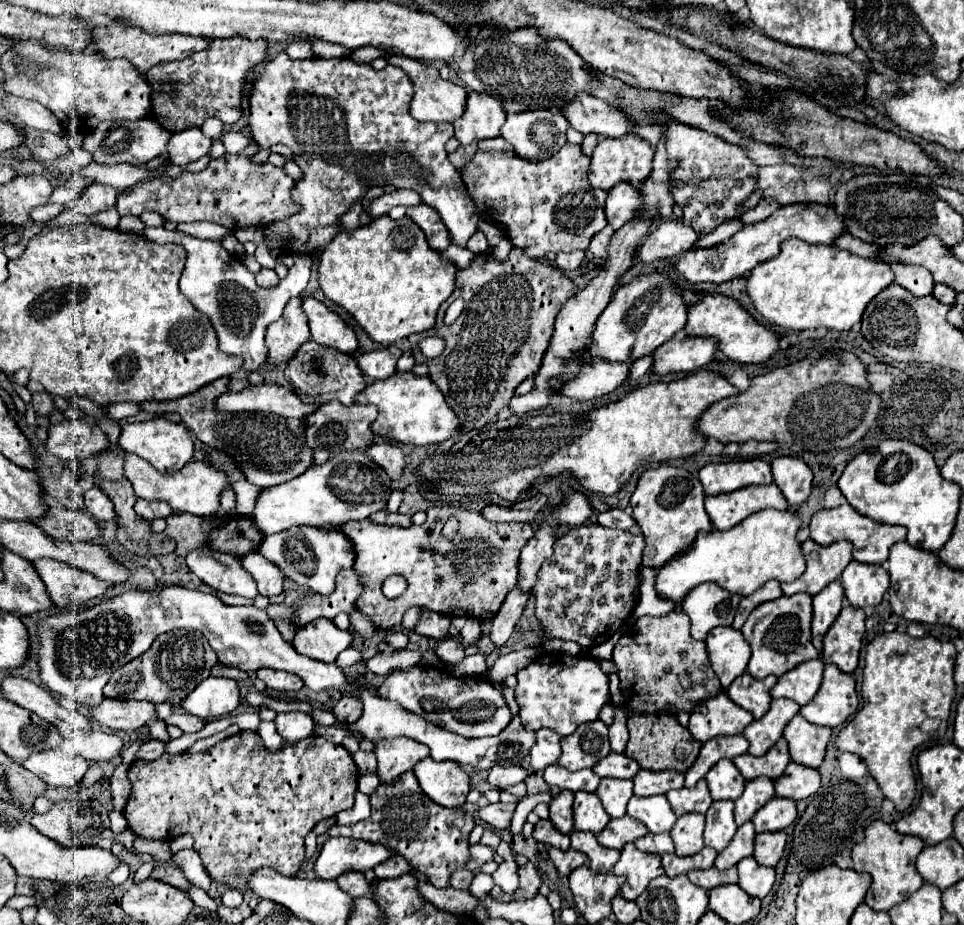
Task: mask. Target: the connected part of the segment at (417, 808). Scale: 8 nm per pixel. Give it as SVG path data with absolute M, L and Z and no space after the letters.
M403 772L391 784L379 784L371 794L371 816L351 826L339 826L327 830L327 836L349 836L373 844L383 844L393 854L403 856L417 872L423 872L437 888L447 888L455 870L469 862L469 834L475 828L473 816L461 808L445 808L435 804L425 792L421 792L415 774Z

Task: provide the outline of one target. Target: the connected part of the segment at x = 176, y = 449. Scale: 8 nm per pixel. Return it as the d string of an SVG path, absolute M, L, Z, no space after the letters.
M153 418L139 424L125 424L121 430L119 448L127 454L137 454L139 458L147 460L151 466L165 474L179 472L193 458L193 440L189 436L189 430L183 424L173 424L165 418Z

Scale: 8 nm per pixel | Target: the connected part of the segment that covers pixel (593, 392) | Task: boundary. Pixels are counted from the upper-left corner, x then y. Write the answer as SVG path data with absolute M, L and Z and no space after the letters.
M587 348L583 350L583 364L579 380L571 380L561 394L577 400L599 398L621 386L631 368L631 364L603 364L603 360L599 360L599 364L587 364Z

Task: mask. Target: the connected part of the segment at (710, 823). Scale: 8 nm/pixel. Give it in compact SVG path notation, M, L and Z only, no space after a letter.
M721 800L713 802L707 810L707 824L705 824L705 846L715 848L721 852L737 832L737 824L733 820L733 802Z

